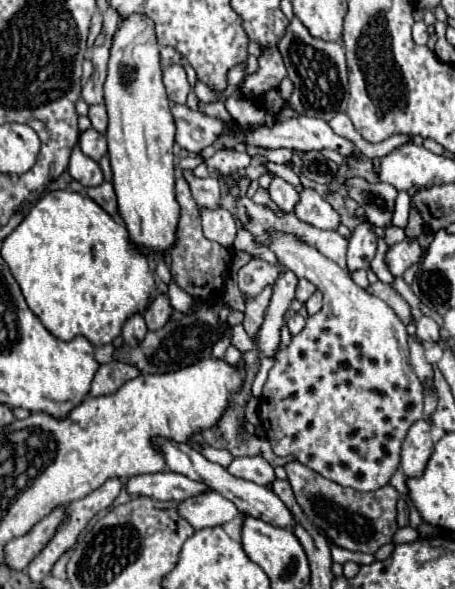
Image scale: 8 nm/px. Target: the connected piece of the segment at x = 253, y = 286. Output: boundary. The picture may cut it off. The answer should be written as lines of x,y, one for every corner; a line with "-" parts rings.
252,259
248,265
244,265
238,271
238,285
240,285
244,299
258,297
260,291
264,287
274,285
282,273
286,273
286,269
280,265
272,265
262,259

